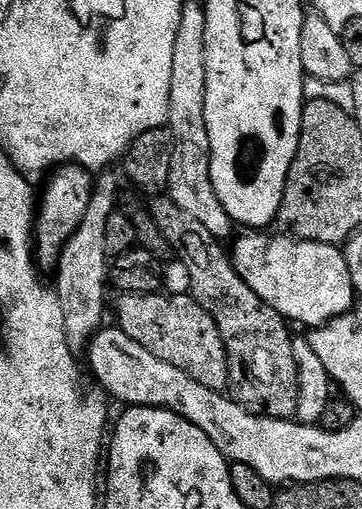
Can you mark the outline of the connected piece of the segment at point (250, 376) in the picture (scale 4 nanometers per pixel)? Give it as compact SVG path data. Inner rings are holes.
M156 196L151 199L152 214L150 221L166 236L166 244L174 255L175 261L186 264L190 272L190 297L212 317L220 339L224 341L224 350L228 353L228 381L230 394L237 405L251 414L260 414L263 418L296 418L298 388L296 387L296 361L292 352L292 338L285 319L274 308L264 305L264 301L248 287L238 276L229 253L223 250L194 216L186 216L172 199L167 196Z

